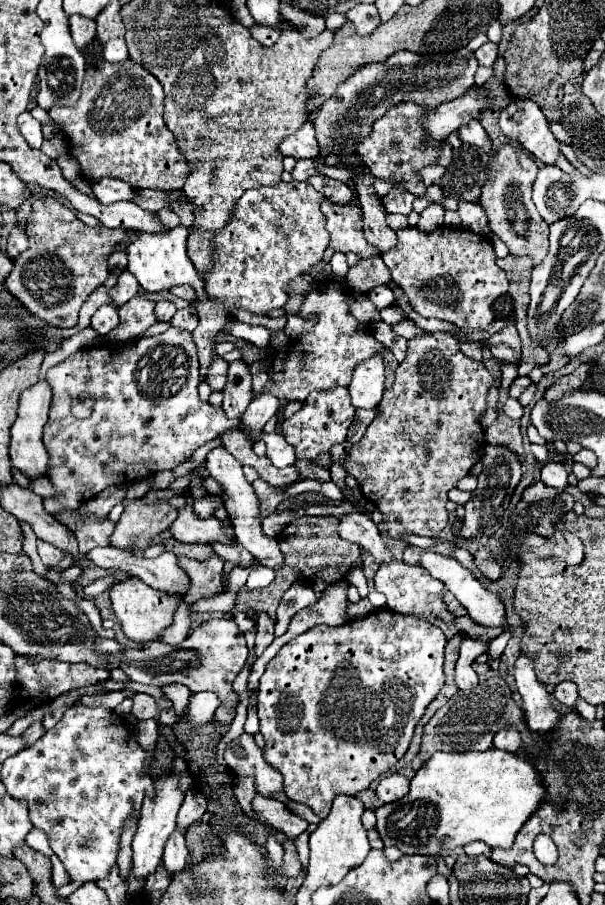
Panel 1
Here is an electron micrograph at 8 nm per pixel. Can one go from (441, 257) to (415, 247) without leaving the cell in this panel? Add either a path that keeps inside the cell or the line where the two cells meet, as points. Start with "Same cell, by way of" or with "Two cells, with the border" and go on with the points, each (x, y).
Same cell, by way of (429, 247)

